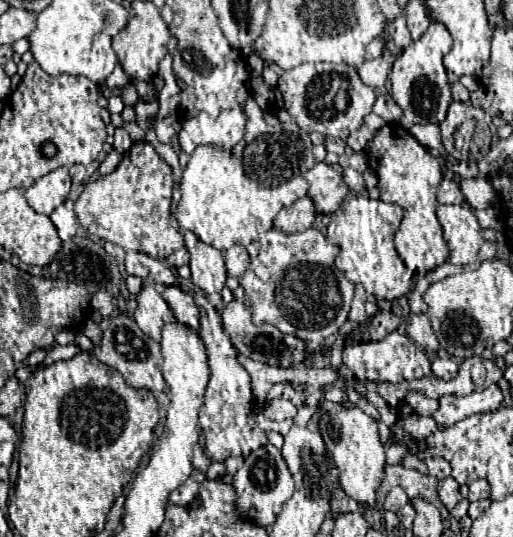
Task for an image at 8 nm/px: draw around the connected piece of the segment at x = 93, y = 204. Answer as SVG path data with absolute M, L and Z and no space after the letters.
M137 141L123 153L123 159L113 173L85 185L75 201L75 215L93 237L115 243L125 251L167 259L185 245L183 235L169 225L171 189L171 167L157 155L151 143Z

